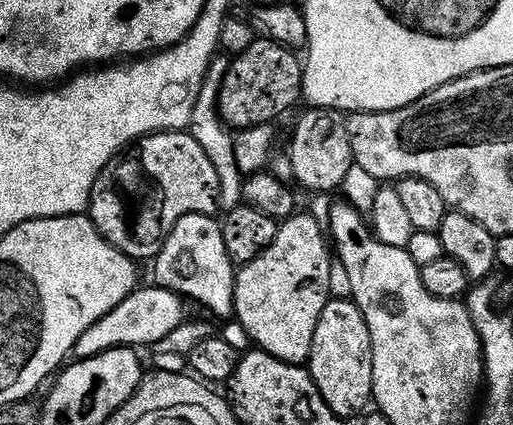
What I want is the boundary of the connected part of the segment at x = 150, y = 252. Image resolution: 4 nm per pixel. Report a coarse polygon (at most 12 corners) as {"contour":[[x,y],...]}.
{"contour":[[187,131],[136,138],[98,171],[86,215],[152,259],[218,175]]}

